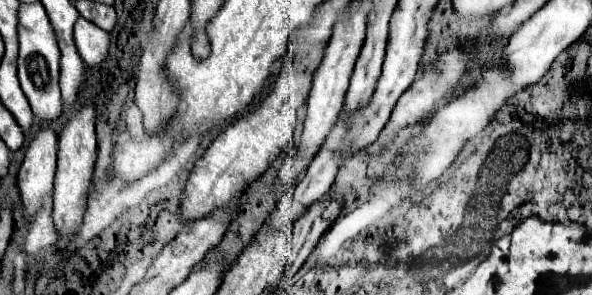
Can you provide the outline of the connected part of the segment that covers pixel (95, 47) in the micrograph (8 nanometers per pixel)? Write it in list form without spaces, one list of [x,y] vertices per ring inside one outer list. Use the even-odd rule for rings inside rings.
[[[80,17],[74,27],[74,41],[80,57],[90,65],[100,65],[108,53],[108,33],[88,19]]]

